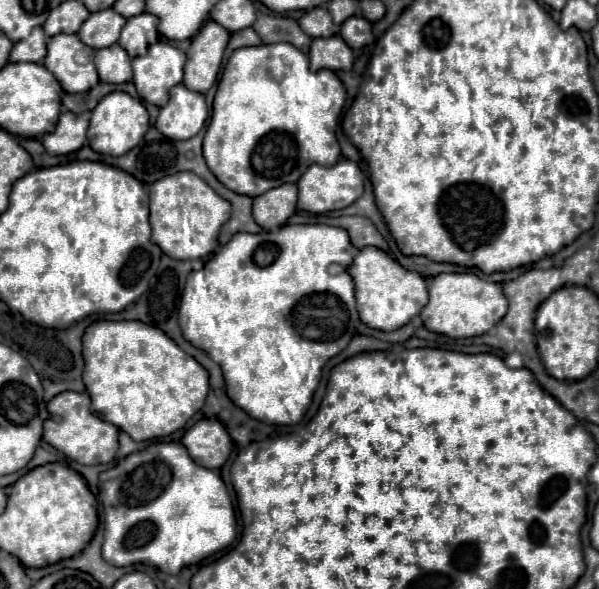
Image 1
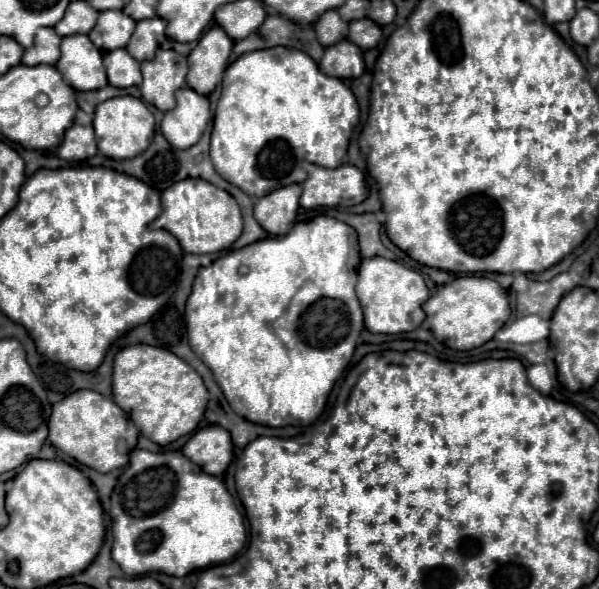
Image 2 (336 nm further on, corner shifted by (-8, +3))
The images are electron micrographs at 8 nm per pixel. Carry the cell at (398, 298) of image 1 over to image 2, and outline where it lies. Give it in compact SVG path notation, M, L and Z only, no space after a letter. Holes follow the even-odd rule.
M384 257L362 259L362 265L358 269L356 295L364 309L364 323L370 333L396 335L396 333L414 331L416 327L420 327L420 323L426 317L422 305L428 299L428 287L422 275L414 269L408 269Z

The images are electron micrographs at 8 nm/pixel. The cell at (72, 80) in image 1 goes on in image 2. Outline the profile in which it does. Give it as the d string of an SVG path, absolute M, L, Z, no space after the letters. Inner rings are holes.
M88 35L62 37L62 57L56 67L64 81L76 91L92 91L108 85L102 65L102 51L94 47Z

